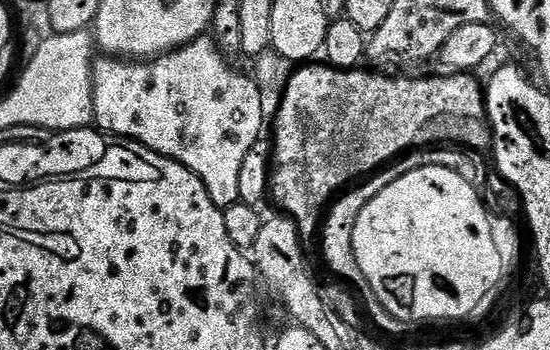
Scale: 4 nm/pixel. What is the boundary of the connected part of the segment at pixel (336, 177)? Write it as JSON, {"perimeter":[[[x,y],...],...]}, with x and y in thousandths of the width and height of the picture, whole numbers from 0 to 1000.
{"perimeter":[[[565,177],[531,203],[522,226],[522,249],[515,254],[507,306],[496,320],[500,389],[489,560],[515,591],[509,597],[542,646],[544,680],[558,703],[565,703],[571,686],[575,694],[584,663],[584,620],[611,551],[695,480],[704,460],[731,446],[775,366],[778,374],[789,357],[795,337],[829,331],[876,343],[885,326],[880,243],[875,229],[871,240],[864,220],[869,214],[856,206],[805,211],[813,217],[695,217],[689,200],[656,206],[660,200],[633,200],[604,191],[595,177],[580,180]]]}

